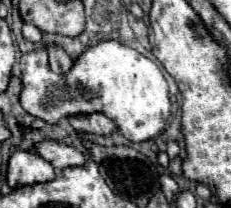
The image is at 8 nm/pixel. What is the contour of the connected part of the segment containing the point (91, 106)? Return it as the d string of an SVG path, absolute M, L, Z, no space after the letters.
M100 41L88 47L68 69L68 73L54 73L48 67L48 53L38 47L20 57L22 93L20 105L32 117L58 125L64 117L104 113L112 119L118 131L130 141L148 141L156 137L170 115L168 85L154 61L120 41Z

